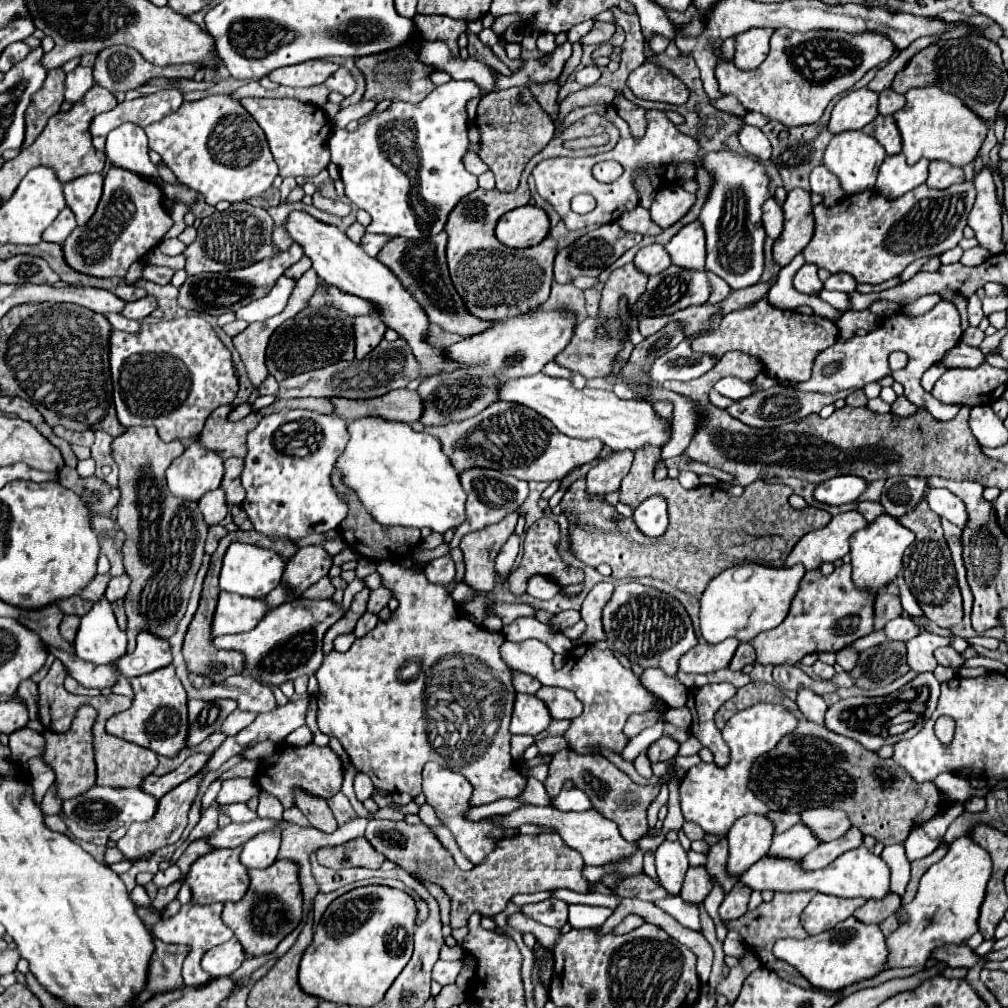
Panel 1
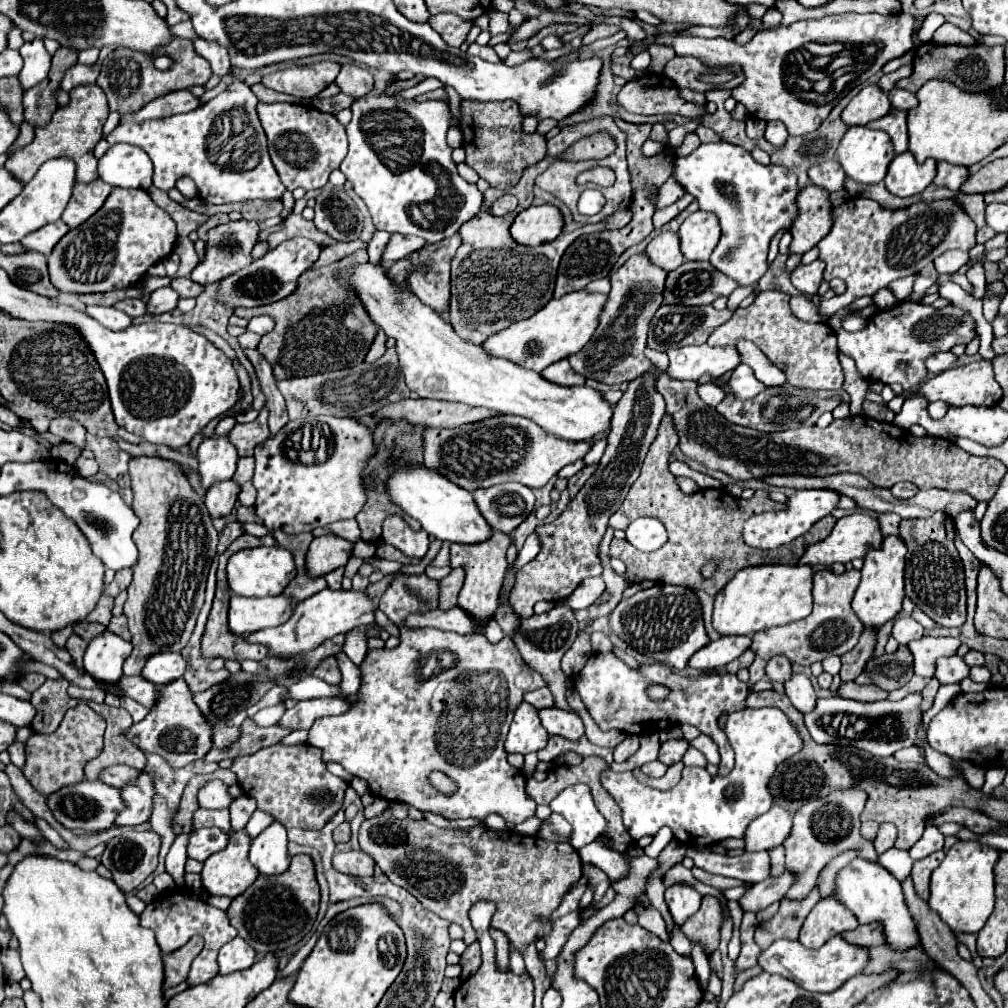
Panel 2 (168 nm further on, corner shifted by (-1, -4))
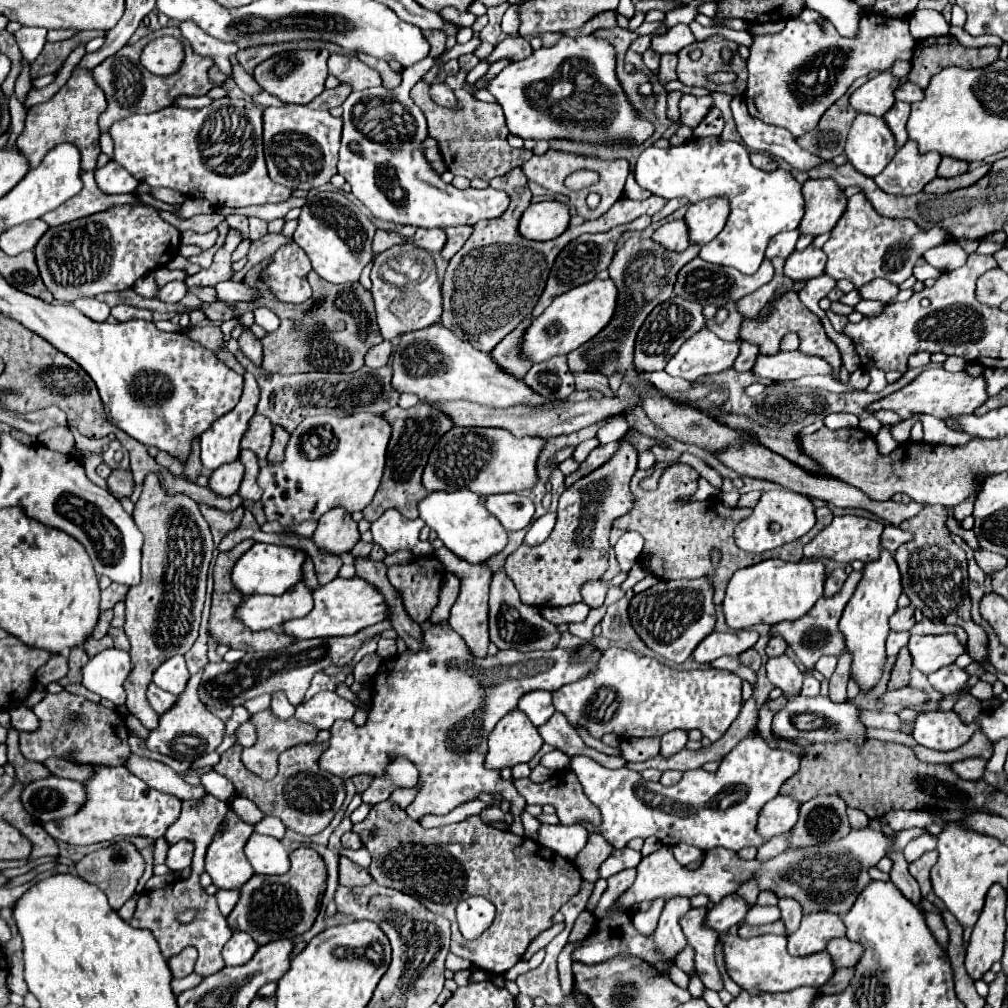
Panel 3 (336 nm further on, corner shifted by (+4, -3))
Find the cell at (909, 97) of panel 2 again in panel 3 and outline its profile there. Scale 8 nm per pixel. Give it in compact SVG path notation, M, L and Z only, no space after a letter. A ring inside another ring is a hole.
M901 83L895 89L895 99L897 101L905 101L905 103L921 101L923 99L923 89L919 85L913 85L913 83Z

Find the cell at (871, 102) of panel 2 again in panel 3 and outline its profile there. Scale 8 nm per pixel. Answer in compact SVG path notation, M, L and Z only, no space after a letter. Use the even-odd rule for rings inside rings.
M889 71L879 73L877 77L869 79L857 91L851 93L849 103L857 113L871 113L875 117L883 117L891 105L895 103L893 91L897 89L899 79L895 79Z

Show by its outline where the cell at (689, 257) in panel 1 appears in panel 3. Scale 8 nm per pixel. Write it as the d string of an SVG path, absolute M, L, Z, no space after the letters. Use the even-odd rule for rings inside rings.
M705 199L689 205L685 223L691 245L707 245L725 227L729 203L725 199Z

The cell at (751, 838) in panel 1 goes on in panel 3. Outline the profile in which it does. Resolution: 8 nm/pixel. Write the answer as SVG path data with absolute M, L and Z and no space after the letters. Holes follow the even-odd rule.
M777 795L759 813L757 833L765 841L769 841L781 833L787 833L797 823L797 817L799 817L799 803L791 797Z

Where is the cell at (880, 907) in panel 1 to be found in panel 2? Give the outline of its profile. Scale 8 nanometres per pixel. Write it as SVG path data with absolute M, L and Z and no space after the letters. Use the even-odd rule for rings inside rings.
M858 926L852 932L844 932L842 938L848 944L860 946L860 948L874 948L884 944L884 934L880 934L880 926Z

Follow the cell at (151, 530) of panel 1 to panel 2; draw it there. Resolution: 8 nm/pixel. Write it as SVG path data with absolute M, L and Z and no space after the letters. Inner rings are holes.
M138 456L130 462L130 478L134 490L132 510L140 518L140 526L134 530L134 542L140 552L140 562L132 568L134 578L128 586L128 600L124 604L124 614L128 618L128 628L132 632L132 654L124 662L124 674L140 674L146 660L158 652L180 652L196 626L196 618L204 604L204 590L210 564L216 556L218 532L212 526L210 514L204 500L192 490L188 478L182 474L180 466L172 460L156 456Z

